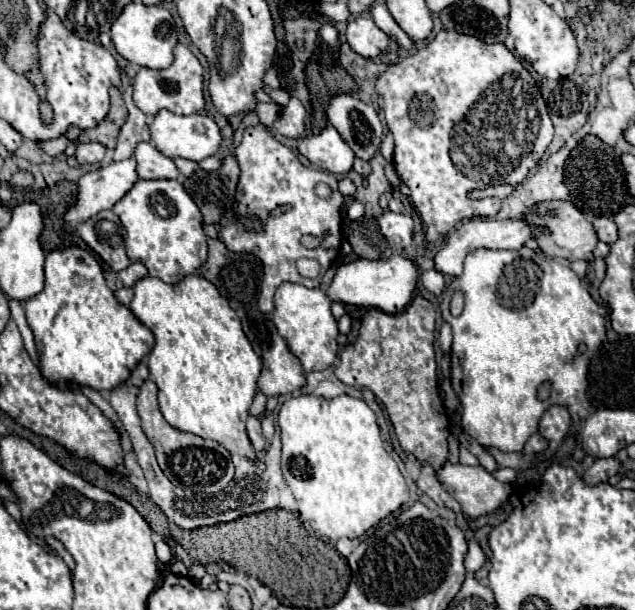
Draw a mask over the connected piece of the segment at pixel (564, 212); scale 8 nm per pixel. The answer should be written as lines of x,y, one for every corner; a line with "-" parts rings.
554,200
554,202
546,202
546,204
540,204
538,206
538,216
536,212
532,214
526,214
526,218
534,218
534,222
546,222
550,234
548,236
542,236
542,238
536,238
542,252
546,256
560,256
560,258
566,258
566,260
584,260
592,254
596,242
598,242
598,236
596,236
596,230
592,226
590,220
586,220
586,216
572,204
568,202
562,202
562,200

